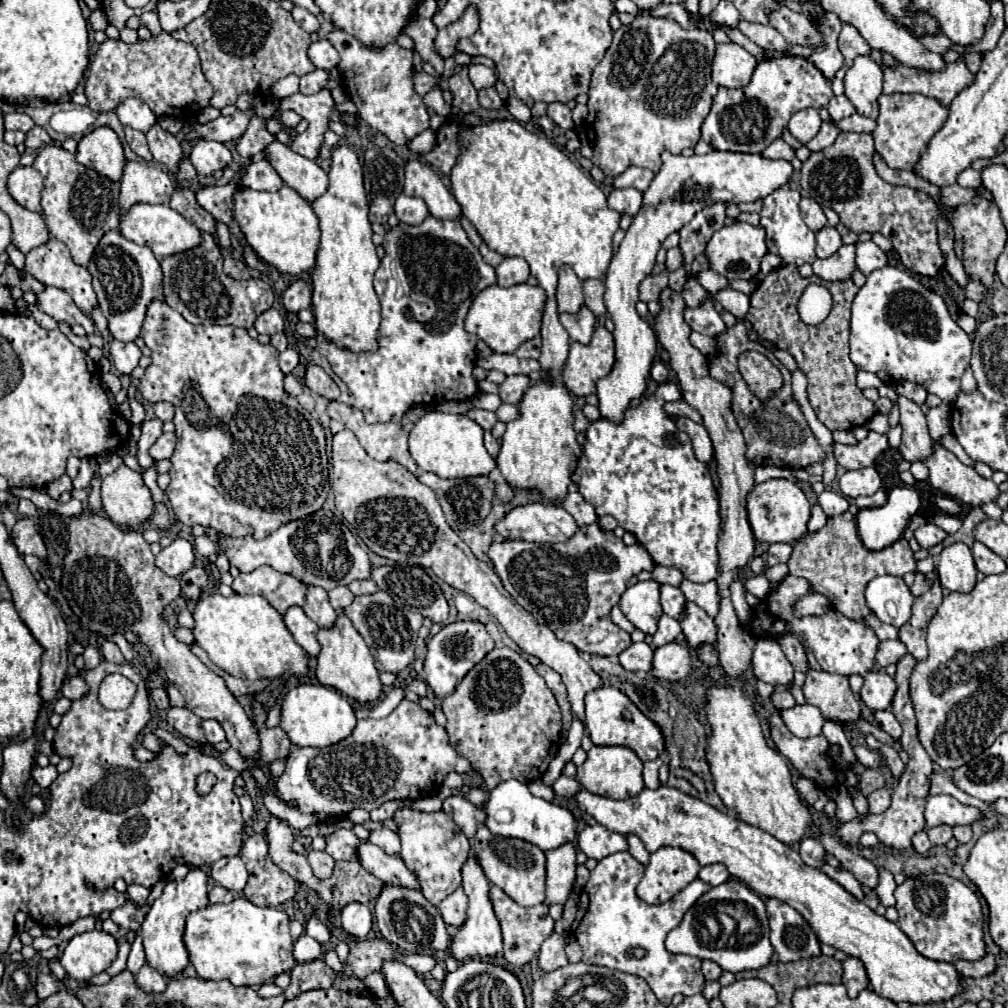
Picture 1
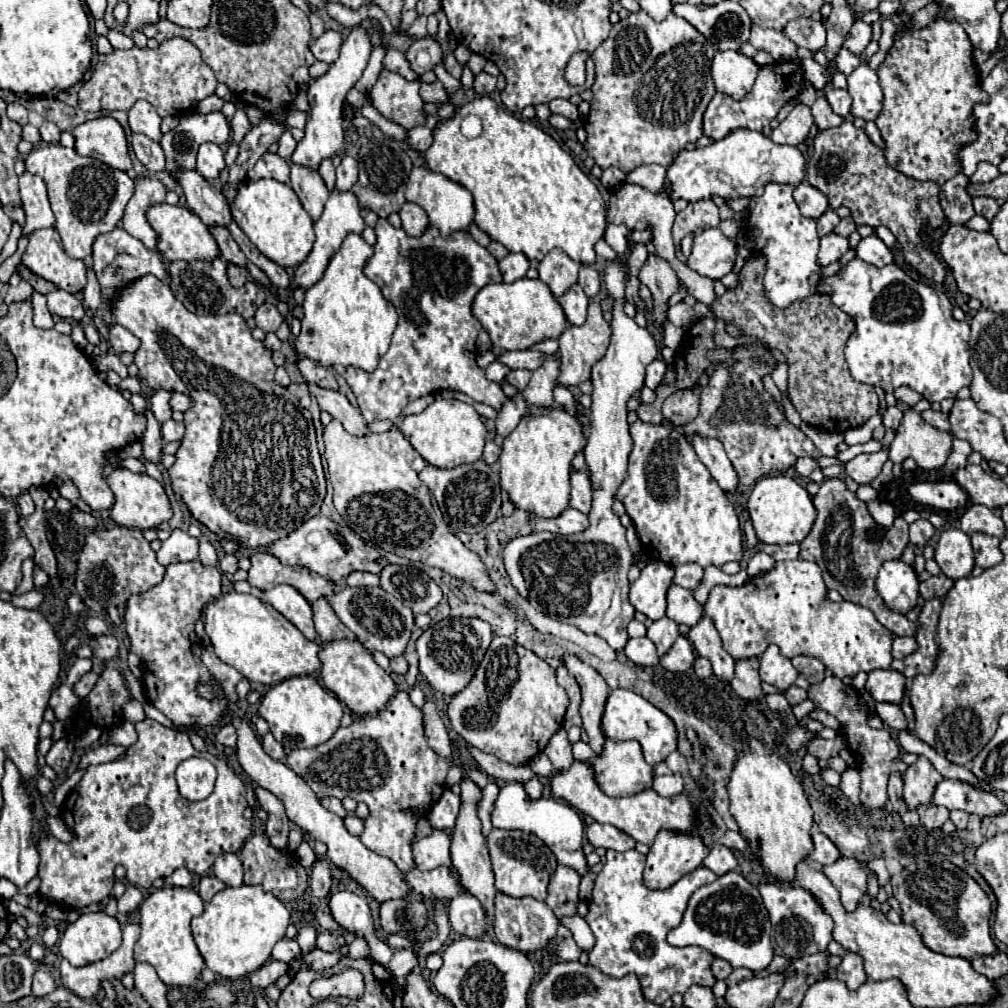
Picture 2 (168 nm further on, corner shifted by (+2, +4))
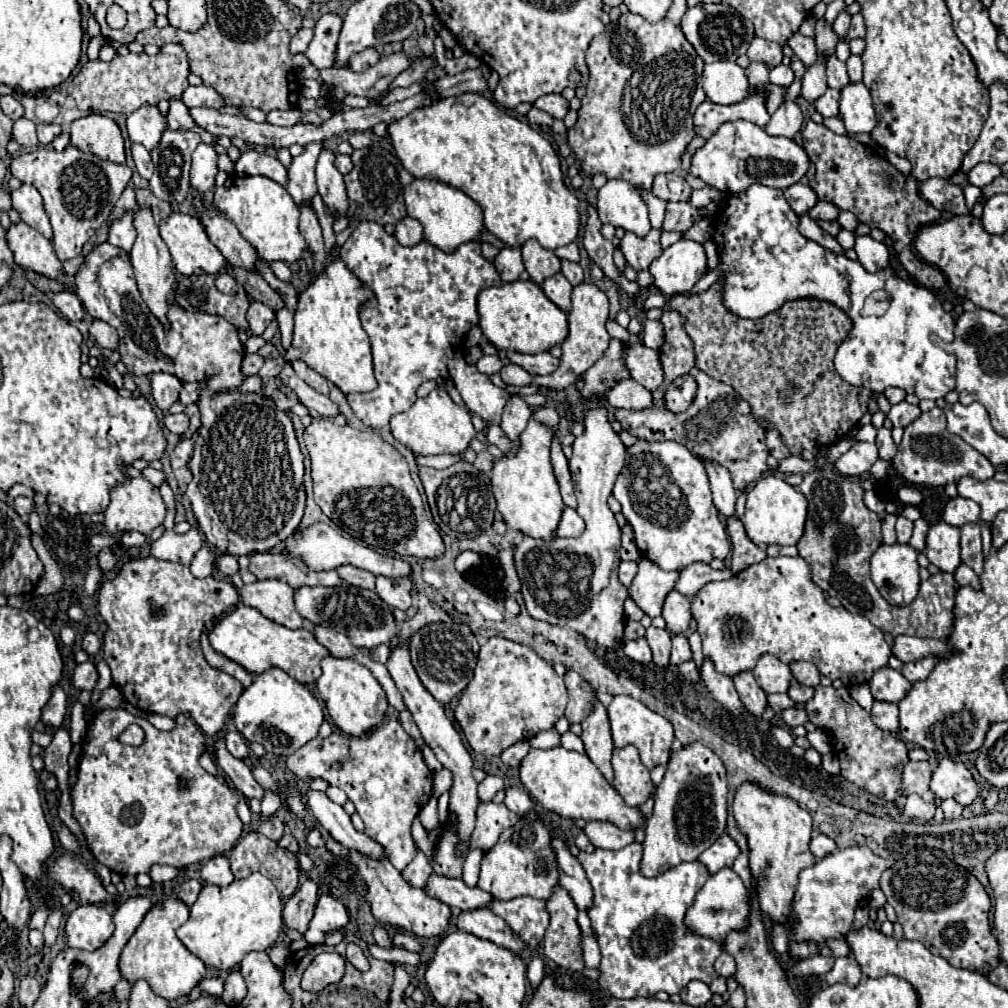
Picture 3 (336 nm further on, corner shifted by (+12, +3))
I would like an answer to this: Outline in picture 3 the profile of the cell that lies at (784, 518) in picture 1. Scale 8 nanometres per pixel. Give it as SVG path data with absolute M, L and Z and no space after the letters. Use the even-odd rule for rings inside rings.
M766 475L748 489L746 515L742 519L750 541L758 547L768 545L796 545L804 531L808 501L806 497L788 485L780 475Z

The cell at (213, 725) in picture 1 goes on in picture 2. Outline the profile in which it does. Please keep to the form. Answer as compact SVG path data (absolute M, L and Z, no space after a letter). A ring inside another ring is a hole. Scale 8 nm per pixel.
M224 724L218 732L216 732L216 742L220 742L222 746L228 746L228 748L236 748L236 728L234 724Z

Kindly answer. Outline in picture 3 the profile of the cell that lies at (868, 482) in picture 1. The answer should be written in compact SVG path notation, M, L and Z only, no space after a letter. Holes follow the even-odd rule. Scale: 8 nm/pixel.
M856 443L852 445L834 465L842 475L866 475L878 459L876 443Z

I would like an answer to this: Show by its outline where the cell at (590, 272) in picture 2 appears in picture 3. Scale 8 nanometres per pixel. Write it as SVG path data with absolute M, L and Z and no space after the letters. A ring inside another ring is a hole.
M562 261L562 275L572 283L572 285L580 285L584 281L584 271L578 263L572 261Z

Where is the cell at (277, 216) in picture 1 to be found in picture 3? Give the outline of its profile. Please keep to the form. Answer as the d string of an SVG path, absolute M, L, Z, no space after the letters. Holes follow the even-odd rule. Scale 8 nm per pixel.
M228 177L228 181L214 191L214 207L224 211L228 219L238 227L240 235L258 251L258 257L272 263L296 263L304 249L306 241L298 231L298 207L292 201L290 193L268 177Z

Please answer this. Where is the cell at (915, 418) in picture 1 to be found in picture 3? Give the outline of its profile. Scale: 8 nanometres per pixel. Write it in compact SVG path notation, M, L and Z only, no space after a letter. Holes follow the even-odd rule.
M934 407L928 413L922 413L920 419L916 419L904 429L904 439L898 447L896 457L892 459L892 465L906 481L930 487L940 487L946 485L948 481L958 481L964 475L986 481L996 473L992 463L982 453L972 449L960 437L946 431L946 417L944 411L938 407Z

